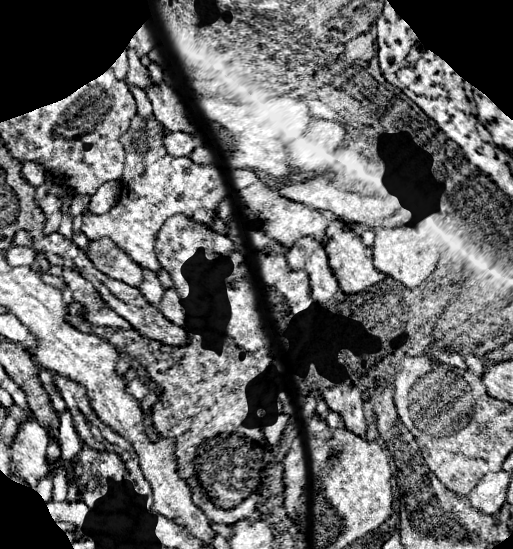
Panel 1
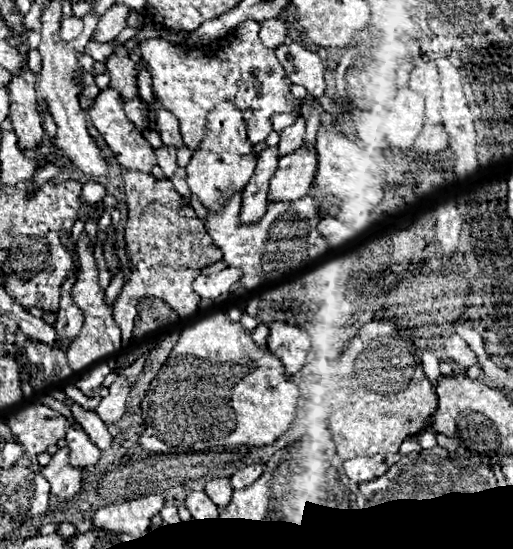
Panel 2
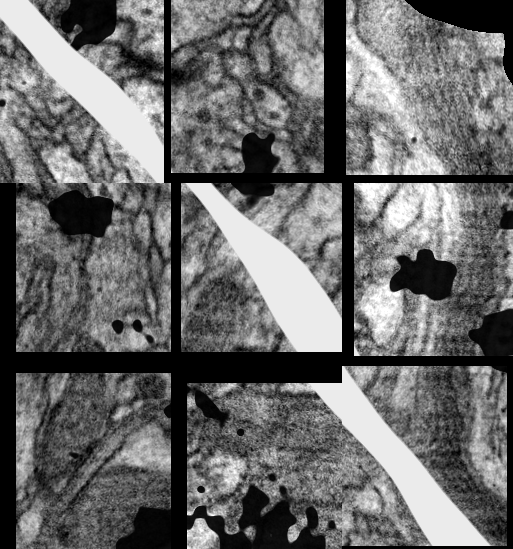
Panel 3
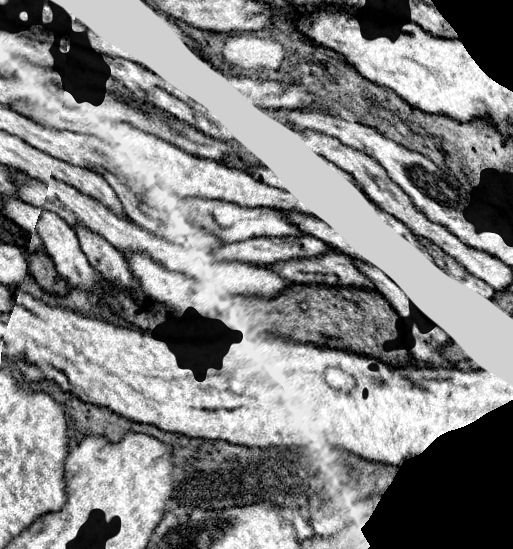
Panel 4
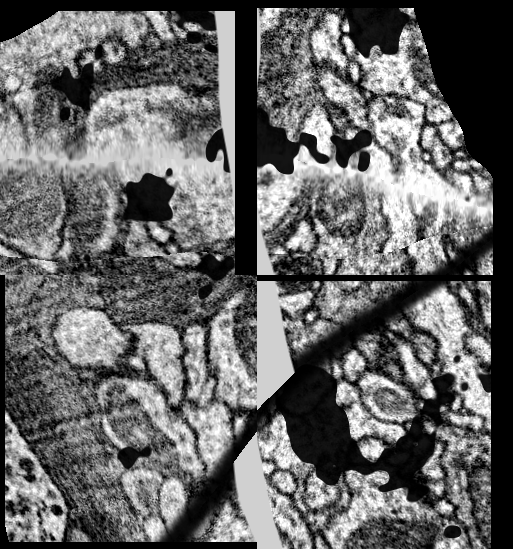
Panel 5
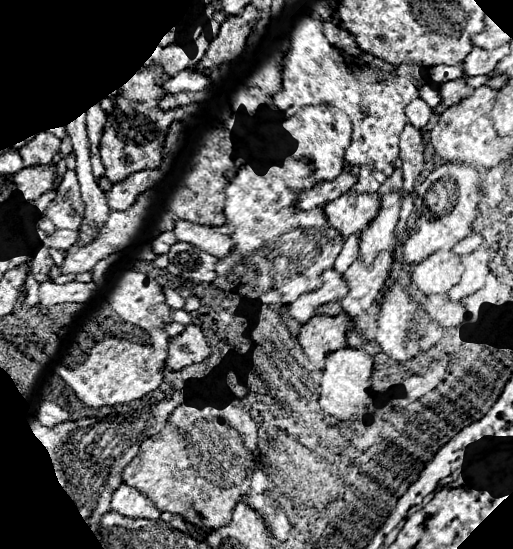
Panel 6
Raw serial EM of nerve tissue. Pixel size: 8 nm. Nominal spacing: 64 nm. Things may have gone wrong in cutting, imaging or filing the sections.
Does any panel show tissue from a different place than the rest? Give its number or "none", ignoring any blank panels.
4

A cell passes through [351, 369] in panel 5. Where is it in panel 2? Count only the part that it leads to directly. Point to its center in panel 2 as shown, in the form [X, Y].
[167, 157]

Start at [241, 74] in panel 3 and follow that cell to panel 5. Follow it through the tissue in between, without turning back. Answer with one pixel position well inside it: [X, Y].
[286, 483]

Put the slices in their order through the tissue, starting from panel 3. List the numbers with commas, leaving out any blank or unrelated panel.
3, 2, 6, 1, 5

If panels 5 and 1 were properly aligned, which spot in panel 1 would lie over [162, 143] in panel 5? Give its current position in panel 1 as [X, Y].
[333, 504]

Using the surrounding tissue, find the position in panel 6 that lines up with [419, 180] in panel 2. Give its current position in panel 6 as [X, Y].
[396, 325]

